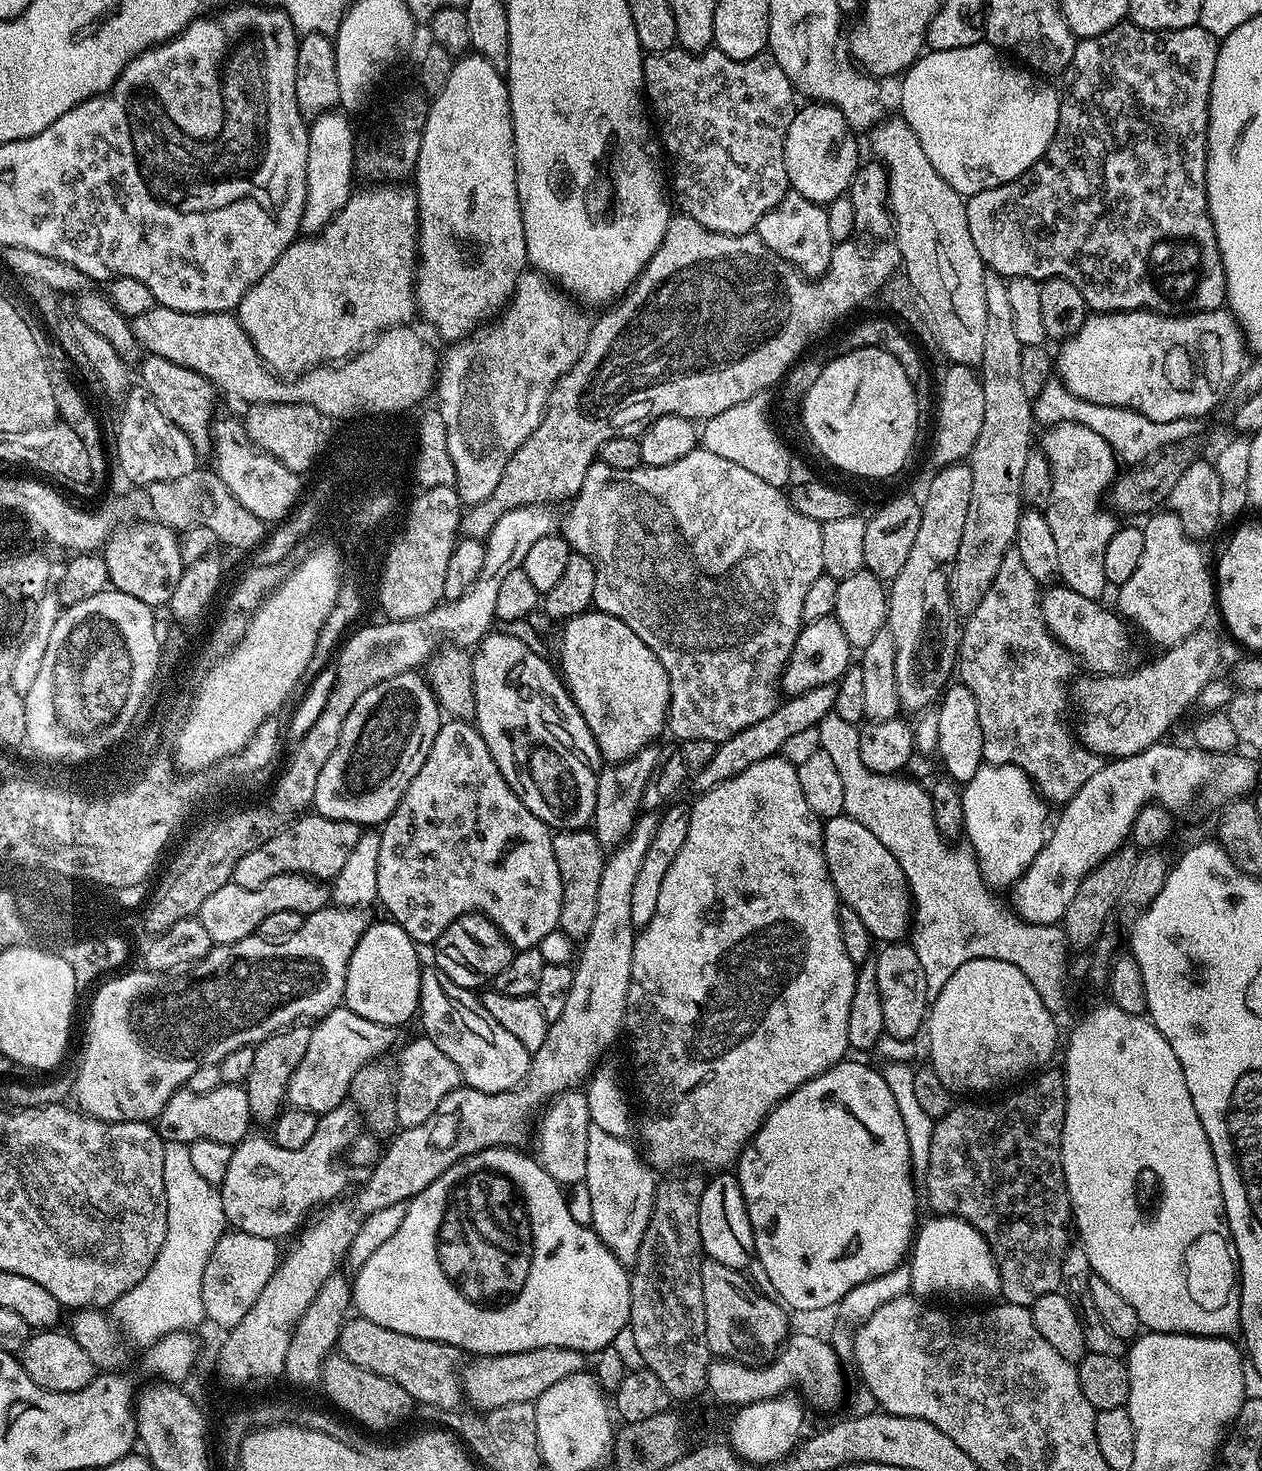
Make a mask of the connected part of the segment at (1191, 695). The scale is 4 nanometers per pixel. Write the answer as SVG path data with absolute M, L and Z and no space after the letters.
M1205 626L1190 634L1172 648L1163 649L1153 664L1140 668L1137 672L1125 671L1114 676L1094 674L1090 680L1077 679L1074 684L1074 704L1080 707L1080 728L1078 739L1085 748L1095 752L1101 758L1119 758L1138 754L1150 746L1161 743L1172 728L1172 723L1196 704L1198 694L1211 680L1217 679L1220 668L1220 640Z

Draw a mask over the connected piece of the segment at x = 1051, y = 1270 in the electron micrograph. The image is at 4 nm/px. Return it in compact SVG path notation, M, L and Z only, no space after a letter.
M1044 1070L1033 1075L1027 1081L1029 1084L1025 1088L1020 1088L1017 1092L1002 1097L1001 1100L992 1100L989 1104L957 1103L944 1117L937 1119L933 1126L933 1137L930 1138L928 1172L922 1177L924 1188L928 1191L928 1204L933 1208L931 1211L938 1216L959 1216L961 1220L970 1222L970 1226L974 1226L974 1230L978 1230L978 1234L982 1234L982 1238L986 1238L1000 1271L999 1295L1007 1303L1025 1306L1033 1304L1042 1294L1050 1294L1061 1287L1062 1258L1070 1247L1068 1228L1070 1232L1070 1225L1073 1223L1072 1203L1068 1197L1068 1187L1064 1181L1064 1167L1060 1157L1060 1135L1064 1125L1064 1078L1059 1071L1048 1071L1052 1070Z

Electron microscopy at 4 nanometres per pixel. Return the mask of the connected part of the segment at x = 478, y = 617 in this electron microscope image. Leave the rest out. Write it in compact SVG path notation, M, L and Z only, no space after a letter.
M524 505L504 514L485 537L486 553L482 569L471 582L470 589L460 598L442 602L416 619L382 620L380 624L370 624L356 632L354 630L345 639L334 662L336 680L324 710L307 734L293 745L294 750L276 784L275 807L281 813L300 814L311 805L318 774L338 744L343 722L366 690L400 673L419 669L427 663L440 643L452 641L459 647L472 648L488 635L496 620L497 593L501 581L511 570L523 567L530 547L539 538L551 535L555 529L549 510L545 505Z

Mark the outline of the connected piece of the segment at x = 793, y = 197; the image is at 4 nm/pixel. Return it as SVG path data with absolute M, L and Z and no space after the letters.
M789 190L782 198L782 202L778 202L778 206L774 206L769 212L762 214L755 235L762 238L762 242L771 252L781 256L785 264L793 264L800 272L804 273L805 277L819 278L830 266L834 247L834 241L830 238L830 226L826 222L827 213L828 209L825 205L810 202L810 198L802 198L802 194Z

